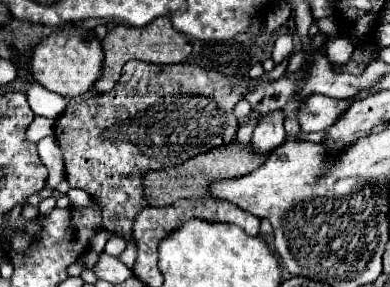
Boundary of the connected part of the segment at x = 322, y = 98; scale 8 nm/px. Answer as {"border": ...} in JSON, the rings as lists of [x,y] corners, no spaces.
{"border":[[[312,95],[308,103],[300,105],[298,119],[302,131],[322,131],[332,127],[352,105],[352,99],[334,99],[326,95]]]}

